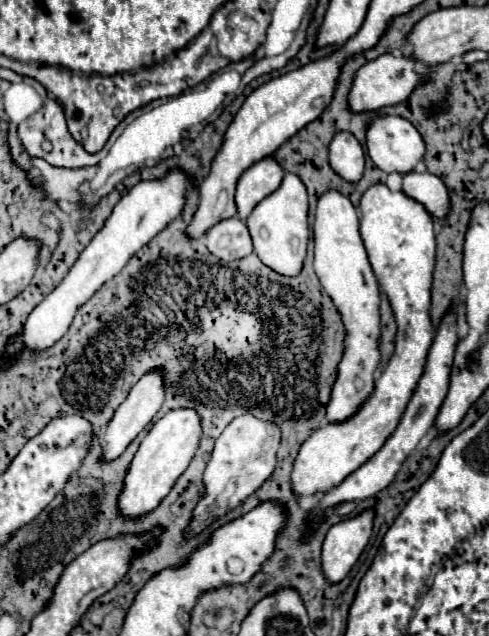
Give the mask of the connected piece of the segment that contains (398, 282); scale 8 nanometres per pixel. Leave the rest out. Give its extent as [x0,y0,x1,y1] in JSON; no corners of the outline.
[291,184,437,498]

